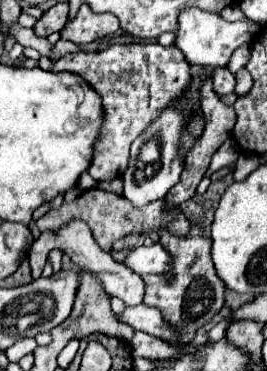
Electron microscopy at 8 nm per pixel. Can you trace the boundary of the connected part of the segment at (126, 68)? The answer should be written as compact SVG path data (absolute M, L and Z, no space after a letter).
M113 44L101 52L65 54L53 64L55 72L75 72L89 82L103 98L105 126L95 146L95 156L89 168L93 180L113 180L123 176L129 162L129 148L155 118L171 104L183 100L191 84L191 66L177 46L147 44Z

